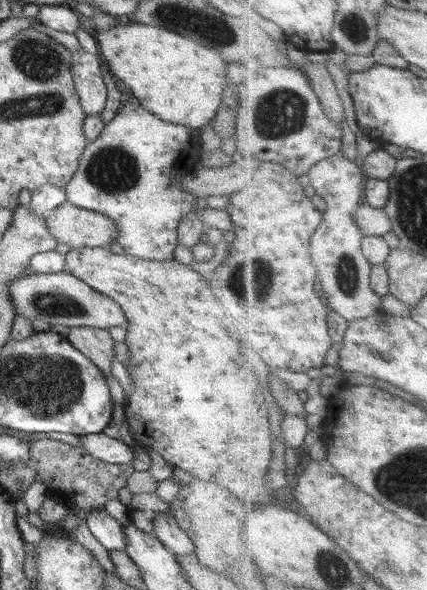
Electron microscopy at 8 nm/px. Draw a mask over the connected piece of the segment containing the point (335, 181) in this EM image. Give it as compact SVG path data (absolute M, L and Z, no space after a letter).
M341 153L317 163L309 175L316 193L328 203L324 212L325 221L312 239L313 259L319 267L319 278L322 281L320 290L331 308L350 322L373 317L383 310L383 296L373 287L374 263L364 252L363 241L366 235L355 220L357 209L365 203L367 173L360 161L351 161Z

